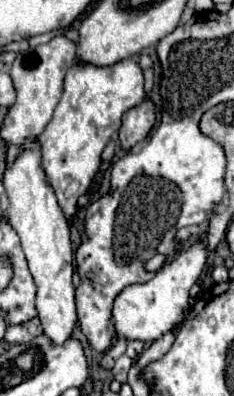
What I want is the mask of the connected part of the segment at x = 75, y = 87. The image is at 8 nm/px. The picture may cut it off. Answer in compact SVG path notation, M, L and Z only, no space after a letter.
M124 59L110 67L76 61L68 69L64 93L56 105L54 117L40 135L44 153L42 165L66 217L76 213L76 201L86 193L90 181L100 169L100 153L108 145L112 133L120 129L122 115L130 107L142 103L144 97L144 73L136 59Z

